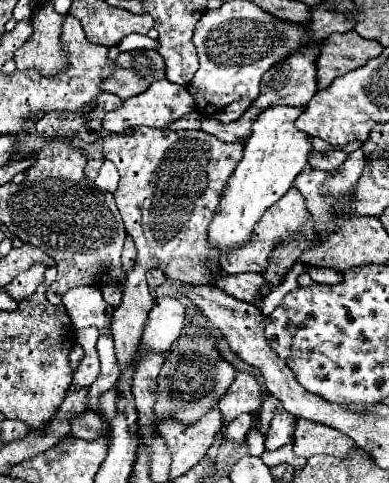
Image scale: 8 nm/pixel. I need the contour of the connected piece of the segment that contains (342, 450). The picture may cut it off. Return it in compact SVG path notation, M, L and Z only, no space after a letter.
M297 419L293 433L293 451L295 455L309 459L313 455L331 455L337 459L349 459L355 451L373 459L369 449L359 447L351 437L331 429L327 425L311 423L307 419Z

